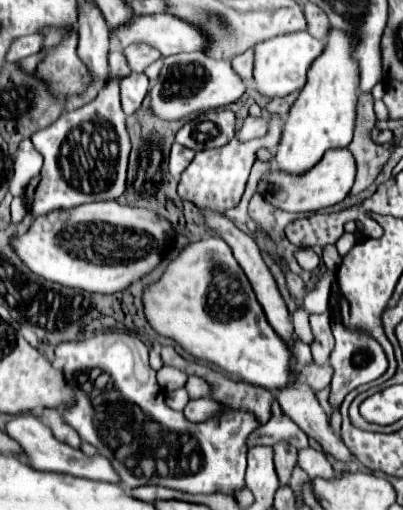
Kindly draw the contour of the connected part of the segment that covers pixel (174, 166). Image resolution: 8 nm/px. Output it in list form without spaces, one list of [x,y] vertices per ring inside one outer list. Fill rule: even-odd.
[[[174,144],[172,146],[172,152],[170,152],[170,162],[168,162],[170,174],[174,178],[178,178],[186,170],[186,166],[192,162],[192,158],[194,158],[194,152],[192,150],[188,150],[188,148],[180,146],[180,144]]]

